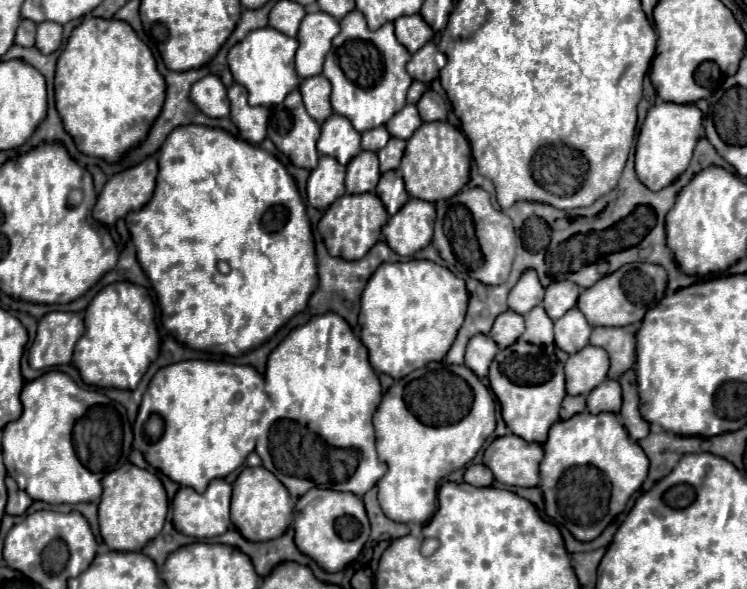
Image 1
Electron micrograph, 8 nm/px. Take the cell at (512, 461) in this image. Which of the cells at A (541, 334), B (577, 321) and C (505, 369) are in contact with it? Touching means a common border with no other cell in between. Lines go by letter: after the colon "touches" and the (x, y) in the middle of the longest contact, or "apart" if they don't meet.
A: apart
B: apart
C: touches (523, 438)

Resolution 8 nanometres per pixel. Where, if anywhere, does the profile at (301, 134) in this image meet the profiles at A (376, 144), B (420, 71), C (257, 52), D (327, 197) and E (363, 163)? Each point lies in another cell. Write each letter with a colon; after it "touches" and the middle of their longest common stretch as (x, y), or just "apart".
A: apart
B: apart
C: touches (283, 99)
D: touches (317, 163)
E: apart

